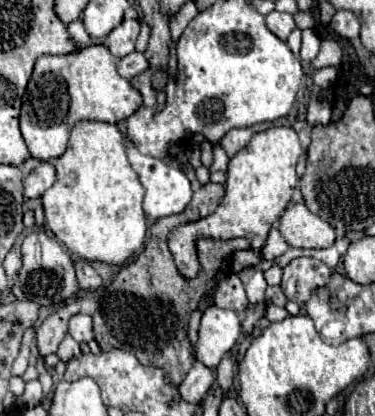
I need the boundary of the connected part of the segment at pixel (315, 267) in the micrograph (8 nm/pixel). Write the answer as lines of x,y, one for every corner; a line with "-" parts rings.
296,258
292,260
284,272
280,288
284,296
296,304
304,304
310,300
316,288
322,288
330,280
330,268
316,258

